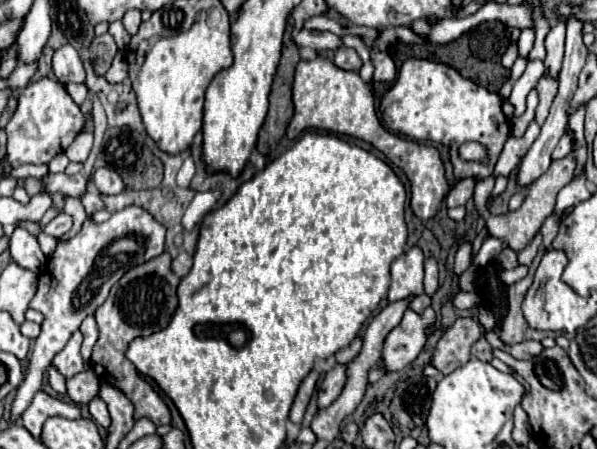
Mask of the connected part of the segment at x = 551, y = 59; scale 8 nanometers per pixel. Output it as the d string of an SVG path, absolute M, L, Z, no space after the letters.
M558 20L550 28L550 32L544 40L544 44L546 44L544 64L546 64L546 72L550 76L558 76L558 72L560 72L560 62L562 62L562 56L564 56L564 36L566 36L566 22Z

